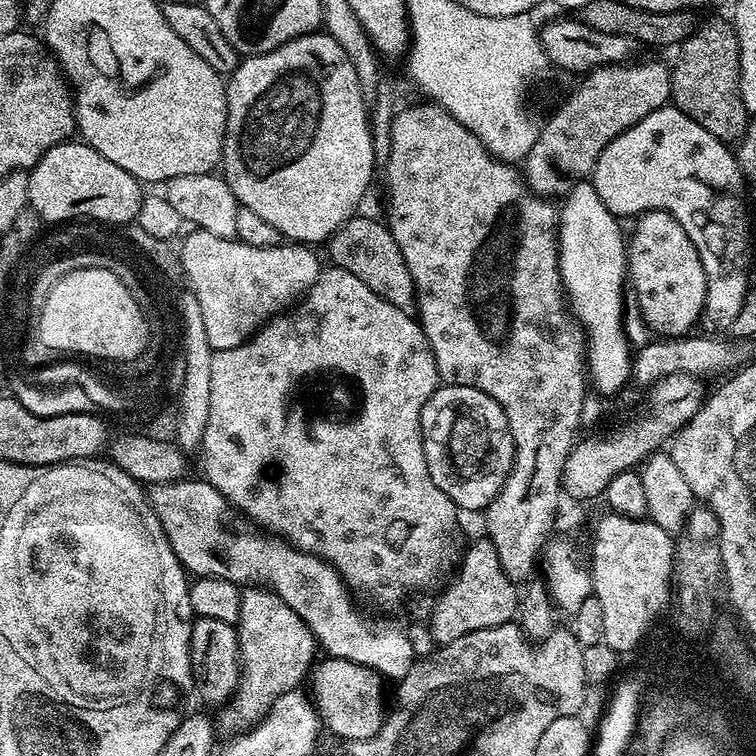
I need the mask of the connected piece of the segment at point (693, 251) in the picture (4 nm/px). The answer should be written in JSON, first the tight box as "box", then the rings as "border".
{"box":[626,212,708,337],"border":[[[646,212],[626,240],[630,288],[645,323],[657,337],[687,336],[704,315],[708,279],[692,236],[668,212]]]}

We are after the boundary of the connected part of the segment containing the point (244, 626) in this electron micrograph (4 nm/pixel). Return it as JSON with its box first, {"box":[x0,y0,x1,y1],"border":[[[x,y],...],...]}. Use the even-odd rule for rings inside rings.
{"box":[214,586,318,734],"border":[[[248,586],[241,591],[240,617],[234,627],[240,651],[240,681],[232,699],[214,716],[215,727],[227,734],[239,734],[253,728],[282,694],[297,691],[303,685],[300,683],[309,679],[318,660],[318,645],[306,622],[282,602],[278,593],[269,592],[263,586]]]}

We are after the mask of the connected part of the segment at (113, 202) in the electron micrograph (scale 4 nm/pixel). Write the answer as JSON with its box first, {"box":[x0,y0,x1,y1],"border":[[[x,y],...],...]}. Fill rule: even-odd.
{"box":[28,142,146,226],"border":[[[65,142],[46,150],[46,154],[42,154],[39,162],[28,172],[28,181],[30,182],[28,195],[30,207],[40,215],[41,221],[48,223],[49,220],[52,226],[60,226],[65,222],[82,218],[78,216],[88,216],[89,221],[95,221],[99,217],[112,218],[119,225],[131,225],[146,195],[140,181],[126,174],[122,166],[114,166],[110,158],[102,158],[98,150],[83,142]]]}

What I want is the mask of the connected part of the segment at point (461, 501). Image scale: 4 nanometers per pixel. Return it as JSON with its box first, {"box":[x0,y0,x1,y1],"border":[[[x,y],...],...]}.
{"box":[420,384,516,513],"border":[[[444,384],[422,406],[420,429],[434,486],[451,498],[457,509],[479,513],[487,508],[502,490],[516,453],[510,422],[502,406],[477,388]]]}

